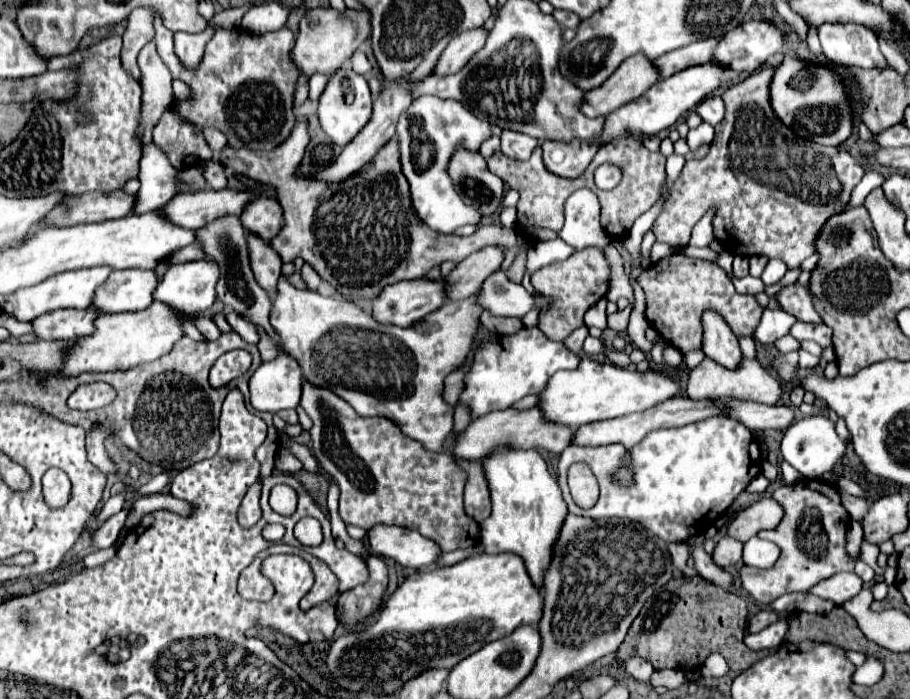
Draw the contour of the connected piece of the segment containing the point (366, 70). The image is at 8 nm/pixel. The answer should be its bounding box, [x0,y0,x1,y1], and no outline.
[351,50,373,80]

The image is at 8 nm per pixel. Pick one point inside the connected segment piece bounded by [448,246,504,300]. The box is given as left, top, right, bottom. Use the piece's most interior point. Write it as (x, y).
(467, 277)

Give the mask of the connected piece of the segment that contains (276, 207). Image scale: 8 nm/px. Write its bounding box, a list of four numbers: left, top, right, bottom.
[240,198,282,242]

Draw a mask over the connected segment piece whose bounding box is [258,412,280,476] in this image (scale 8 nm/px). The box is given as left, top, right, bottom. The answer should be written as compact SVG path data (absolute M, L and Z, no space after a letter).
M263 412L260 416L268 426L268 440L258 448L258 462L262 464L262 474L268 476L274 470L274 456L278 450L278 434L273 424L273 414L271 412Z

